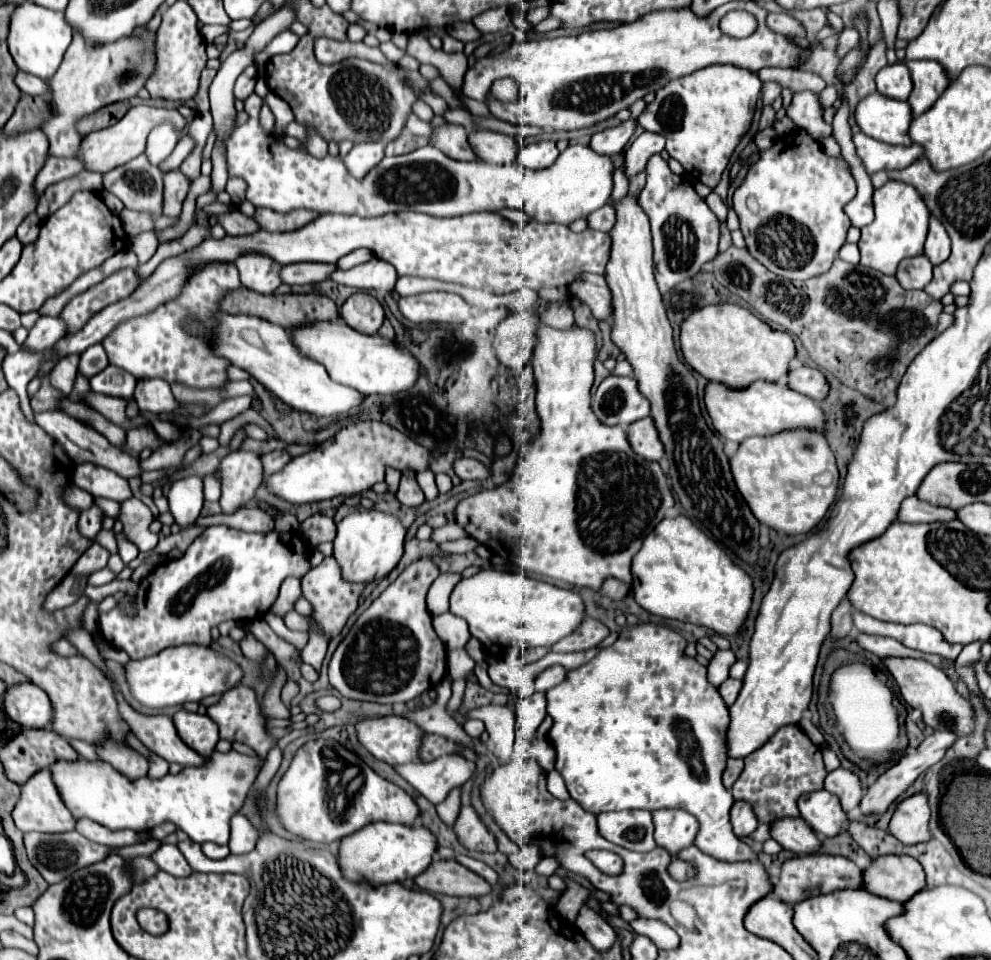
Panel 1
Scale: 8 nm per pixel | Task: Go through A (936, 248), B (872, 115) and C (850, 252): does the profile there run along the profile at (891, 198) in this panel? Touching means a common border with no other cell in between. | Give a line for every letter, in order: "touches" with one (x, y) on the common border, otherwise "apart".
A: touches (926, 234)
B: apart
C: touches (859, 252)

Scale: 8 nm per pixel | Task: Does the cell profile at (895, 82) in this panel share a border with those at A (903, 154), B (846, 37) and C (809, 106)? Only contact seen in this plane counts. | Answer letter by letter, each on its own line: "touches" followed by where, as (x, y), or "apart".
A: apart
B: apart
C: apart

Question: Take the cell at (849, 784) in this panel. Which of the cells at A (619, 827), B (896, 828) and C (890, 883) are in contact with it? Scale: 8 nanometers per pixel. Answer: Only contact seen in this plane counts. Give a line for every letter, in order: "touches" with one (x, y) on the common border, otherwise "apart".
A: apart
B: apart
C: apart

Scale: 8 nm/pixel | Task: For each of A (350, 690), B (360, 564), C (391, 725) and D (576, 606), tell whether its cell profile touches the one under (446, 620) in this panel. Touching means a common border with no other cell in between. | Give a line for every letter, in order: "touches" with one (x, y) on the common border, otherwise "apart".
A: touches (437, 635)
B: apart
C: apart
D: touches (463, 620)

